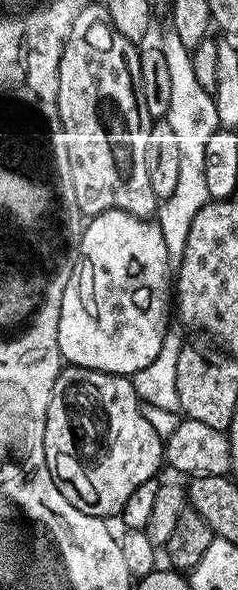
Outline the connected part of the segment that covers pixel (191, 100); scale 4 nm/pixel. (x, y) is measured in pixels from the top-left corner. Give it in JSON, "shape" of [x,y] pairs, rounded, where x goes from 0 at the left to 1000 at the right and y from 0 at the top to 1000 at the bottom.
{"shape":[[[706,41],[685,47],[672,80],[689,98],[702,100],[723,151],[718,178],[706,193],[689,200],[723,215],[739,236],[752,237],[761,271],[735,327],[723,329],[718,336],[668,344],[655,356],[655,378],[689,402],[689,417],[706,425],[714,444],[744,447],[769,437],[807,373],[882,339],[861,314],[853,254],[874,236],[916,220],[924,212],[895,161],[840,146],[840,139],[824,134],[824,125],[811,124],[803,86],[773,78],[773,71],[761,69],[731,46]]]}

